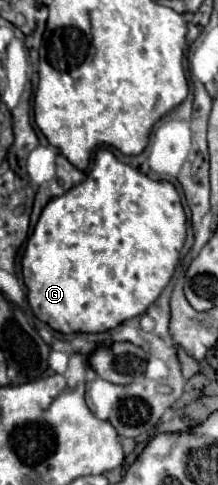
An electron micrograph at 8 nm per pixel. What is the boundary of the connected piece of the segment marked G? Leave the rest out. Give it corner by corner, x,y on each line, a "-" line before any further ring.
99,149
95,153
95,161
93,161
93,169
91,173
75,187
71,187
65,195
55,197
47,203
47,207
43,209
33,235
28,238
27,249
23,255
23,279
27,285
27,301
33,309
33,313
37,315
37,319
41,319
43,323
47,323
49,327
53,327
59,333
103,333
109,331
113,327
117,327
119,323
133,319
141,313
145,313
145,309
159,297
159,293
165,289
165,285
169,283
177,263
179,263
179,253
183,249
185,243
185,229
187,229
187,217
181,205
181,197
175,189
173,183
169,181
153,181
151,177
147,177
145,173
121,163
111,151
107,149

